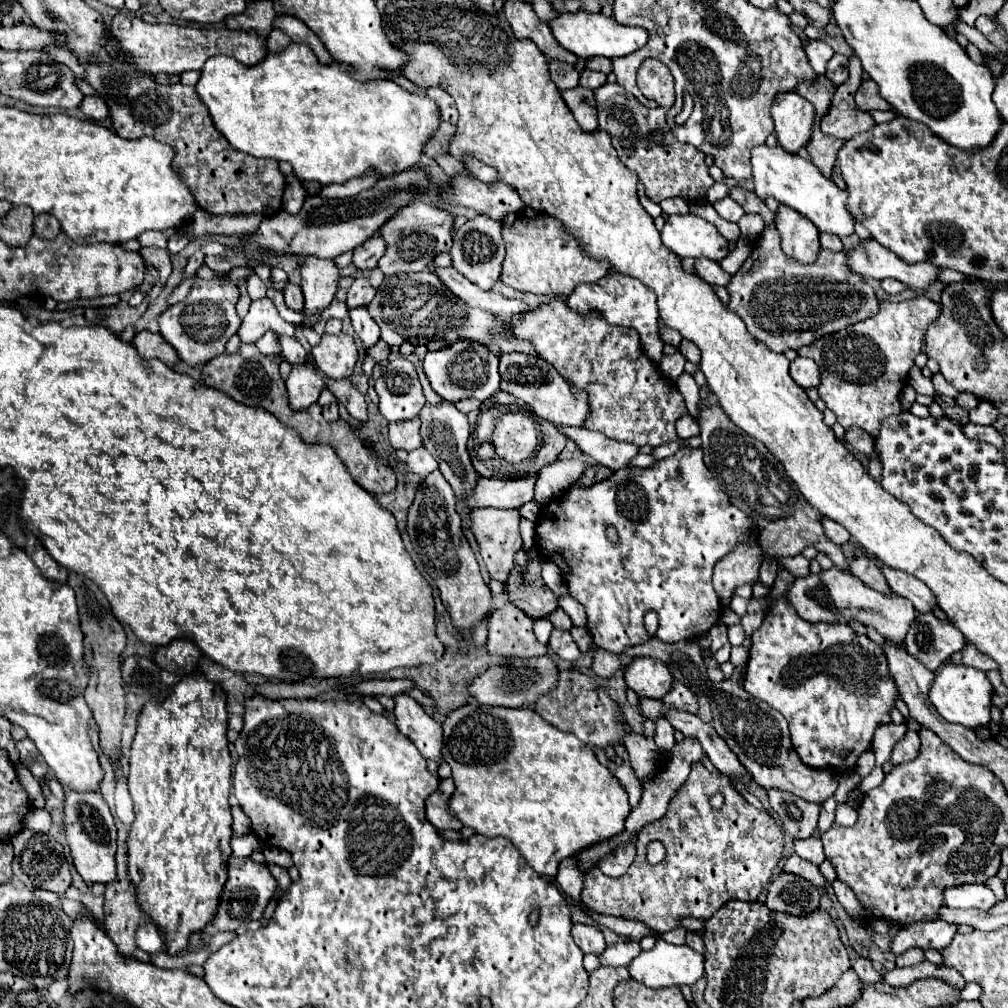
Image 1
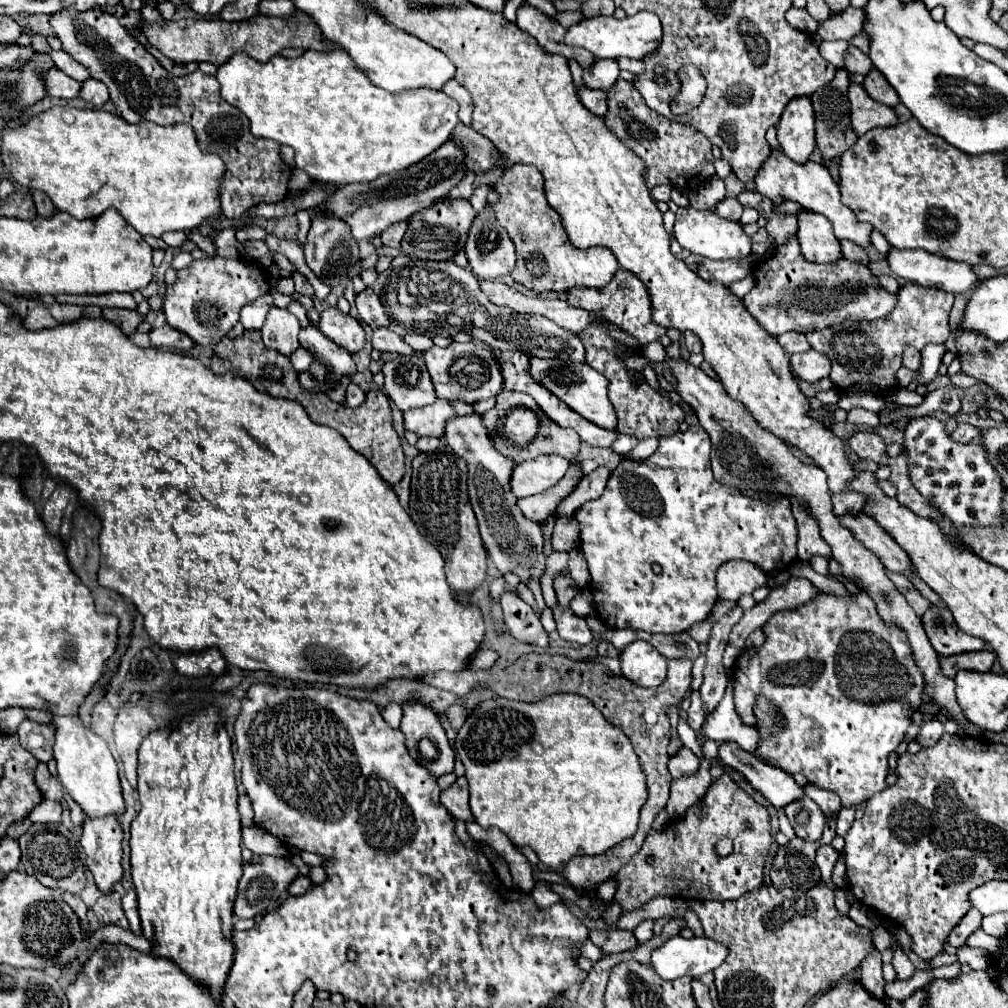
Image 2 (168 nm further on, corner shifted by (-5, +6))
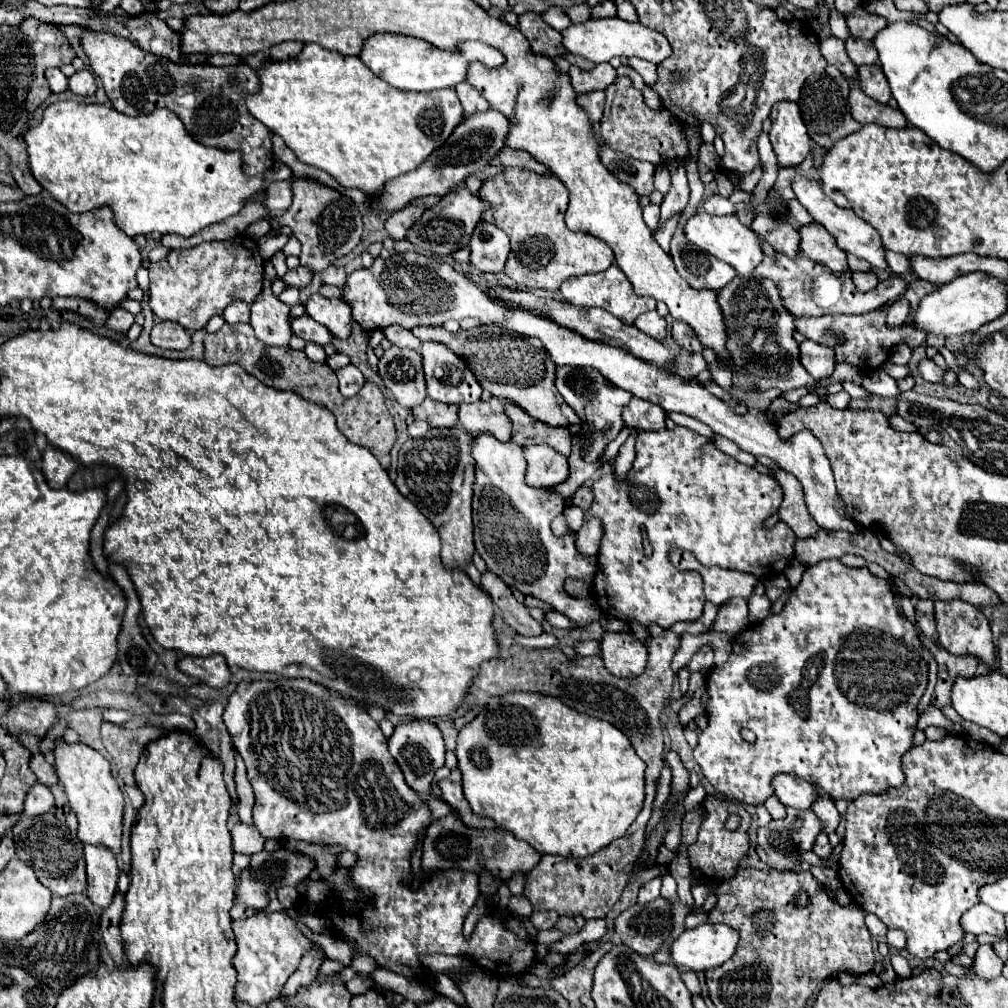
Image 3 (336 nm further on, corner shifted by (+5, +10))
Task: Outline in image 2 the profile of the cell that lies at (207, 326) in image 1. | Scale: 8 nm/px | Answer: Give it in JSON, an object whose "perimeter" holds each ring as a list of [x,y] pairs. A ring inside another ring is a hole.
{"perimeter":[[[202,258],[192,260],[188,268],[176,272],[176,282],[166,288],[164,296],[164,316],[170,326],[188,334],[196,344],[216,344],[228,330],[238,322],[240,308],[246,302],[256,300],[258,296],[270,290],[270,276],[256,260],[236,258]]]}

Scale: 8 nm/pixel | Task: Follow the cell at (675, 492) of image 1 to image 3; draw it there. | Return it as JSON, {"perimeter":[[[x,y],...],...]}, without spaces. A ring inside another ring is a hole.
{"perimeter":[[[674,426],[672,430],[664,428],[664,430],[658,430],[658,432],[640,432],[638,436],[642,436],[642,450],[644,450],[644,468],[636,470],[632,468],[624,480],[616,474],[616,472],[606,472],[602,474],[594,486],[592,486],[592,492],[594,492],[594,502],[588,510],[584,510],[584,522],[588,522],[588,518],[600,518],[602,526],[604,526],[604,534],[602,534],[602,540],[600,540],[600,550],[598,550],[598,570],[596,570],[596,576],[594,576],[594,600],[598,602],[598,606],[602,608],[604,614],[608,616],[614,616],[618,620],[626,620],[626,622],[640,622],[642,626],[650,626],[650,624],[658,624],[662,628],[670,628],[672,624],[676,622],[684,622],[684,620],[696,620],[700,614],[702,614],[702,606],[704,606],[704,592],[702,592],[702,578],[698,572],[692,572],[692,570],[678,570],[672,566],[670,562],[670,552],[674,548],[684,548],[688,552],[692,552],[696,556],[696,560],[704,566],[722,566],[722,568],[730,568],[734,566],[732,570],[740,570],[740,572],[750,572],[754,576],[758,576],[760,580],[762,578],[768,578],[776,572],[782,572],[788,562],[792,560],[792,546],[796,542],[796,536],[794,532],[790,530],[788,524],[784,522],[776,522],[774,526],[768,526],[768,518],[772,516],[778,516],[778,506],[782,502],[782,490],[778,486],[778,482],[772,478],[772,476],[766,476],[766,474],[760,474],[754,466],[746,466],[738,460],[734,460],[732,456],[720,452],[712,440],[692,432],[690,428],[684,428],[684,426]],[[644,544],[648,544],[652,548],[652,554],[644,552]]]}

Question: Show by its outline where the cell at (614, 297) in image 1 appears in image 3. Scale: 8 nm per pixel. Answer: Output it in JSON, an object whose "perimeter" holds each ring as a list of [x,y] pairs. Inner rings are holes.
{"perimeter":[[[612,264],[608,270],[598,272],[598,274],[586,274],[586,276],[578,276],[578,278],[568,278],[560,286],[560,294],[564,296],[566,302],[576,304],[576,306],[604,308],[604,310],[608,310],[610,314],[614,314],[616,318],[620,318],[626,324],[634,324],[640,314],[650,312],[650,310],[656,308],[656,302],[652,298],[640,298],[640,296],[634,294],[632,284],[628,282],[624,272],[616,264]]]}

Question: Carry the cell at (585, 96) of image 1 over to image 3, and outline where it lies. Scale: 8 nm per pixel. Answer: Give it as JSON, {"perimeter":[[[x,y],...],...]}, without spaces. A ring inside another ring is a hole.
{"perimeter":[[[592,92],[592,94],[578,94],[576,102],[590,114],[592,122],[598,122],[604,112],[604,92]]]}

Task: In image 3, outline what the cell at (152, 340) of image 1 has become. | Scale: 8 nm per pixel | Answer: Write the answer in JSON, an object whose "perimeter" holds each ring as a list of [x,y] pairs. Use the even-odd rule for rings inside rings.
{"perimeter":[[[156,322],[150,340],[154,346],[166,348],[166,350],[186,350],[190,346],[190,334],[176,322]]]}

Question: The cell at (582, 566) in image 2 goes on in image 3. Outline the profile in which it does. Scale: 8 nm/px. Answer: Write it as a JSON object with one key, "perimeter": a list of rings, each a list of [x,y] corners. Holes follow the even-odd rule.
{"perimeter":[[[590,520],[590,522],[586,522],[586,524],[576,532],[576,548],[578,548],[580,554],[584,554],[584,556],[596,554],[600,538],[602,538],[600,520]]]}

